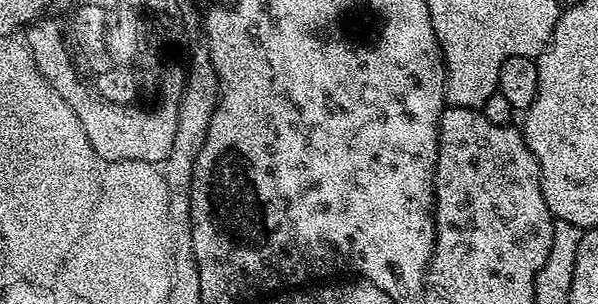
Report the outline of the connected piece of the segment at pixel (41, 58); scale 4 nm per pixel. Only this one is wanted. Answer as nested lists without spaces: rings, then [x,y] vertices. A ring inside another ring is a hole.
[[[38,18],[25,29],[25,46],[30,51],[32,61],[36,64],[36,70],[43,75],[45,82],[48,82],[52,90],[56,90],[56,93],[60,94],[65,102],[68,102],[68,106],[72,108],[72,114],[76,114],[76,118],[80,118],[80,126],[84,126],[86,131],[90,133],[90,139],[94,141],[94,147],[98,148],[98,152],[102,153],[102,156],[115,157],[118,160],[139,160],[155,166],[165,162],[170,157],[172,142],[176,142],[178,114],[166,113],[147,118],[131,115],[121,117],[115,109],[100,103],[100,98],[96,98],[96,94],[88,94],[88,86],[85,80],[73,69],[70,52],[65,49],[65,43],[62,41],[62,29],[59,21],[57,19],[46,19]]]

